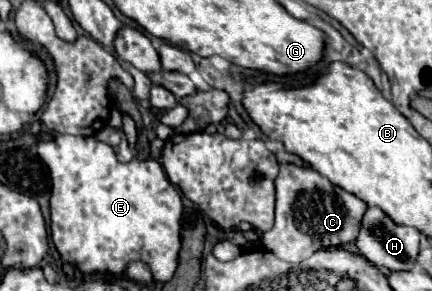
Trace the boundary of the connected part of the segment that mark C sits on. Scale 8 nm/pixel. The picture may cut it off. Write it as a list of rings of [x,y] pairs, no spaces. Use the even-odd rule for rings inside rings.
[[[280,165],[280,175],[276,179],[276,223],[270,231],[262,233],[262,241],[266,249],[282,261],[298,263],[318,249],[354,243],[366,209],[368,205],[362,199],[334,187],[318,171],[296,165]]]

